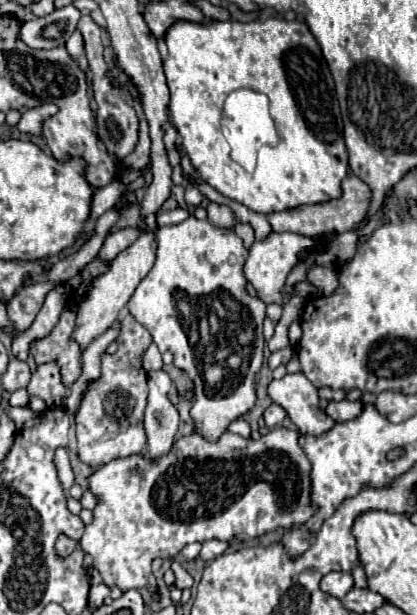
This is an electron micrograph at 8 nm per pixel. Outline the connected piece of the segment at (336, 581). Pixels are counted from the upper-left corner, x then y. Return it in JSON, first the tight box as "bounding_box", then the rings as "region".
{"bounding_box":[321,573,353,599],"region":[[[327,573],[321,579],[321,591],[329,593],[329,595],[333,595],[337,599],[343,599],[349,589],[353,589],[351,573]]]}

